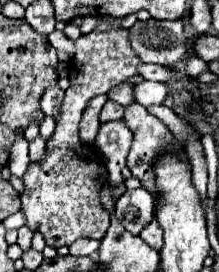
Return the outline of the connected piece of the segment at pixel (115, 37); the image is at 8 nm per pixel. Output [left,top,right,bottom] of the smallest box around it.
[20,21,142,247]

